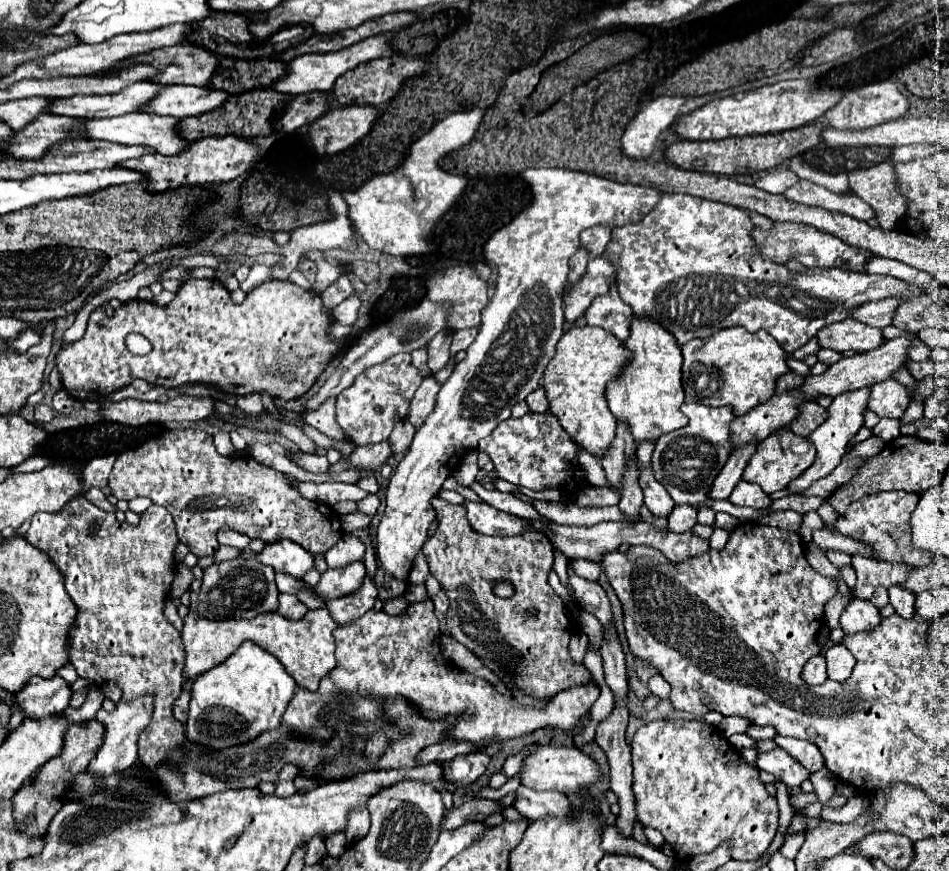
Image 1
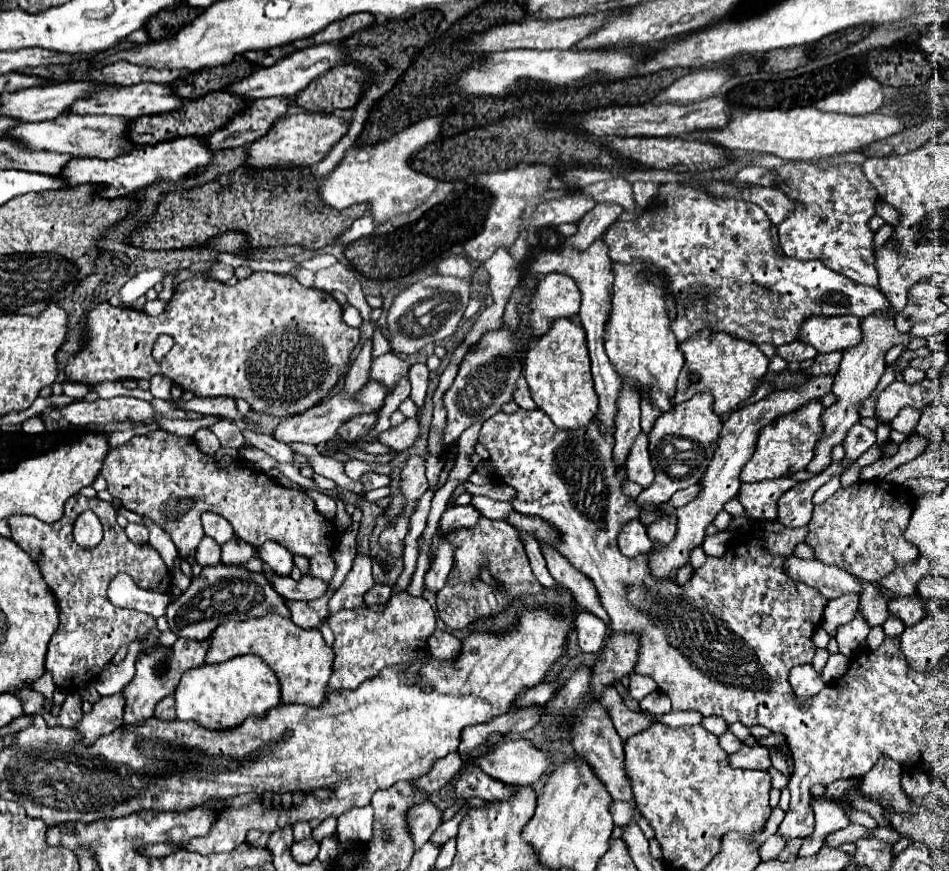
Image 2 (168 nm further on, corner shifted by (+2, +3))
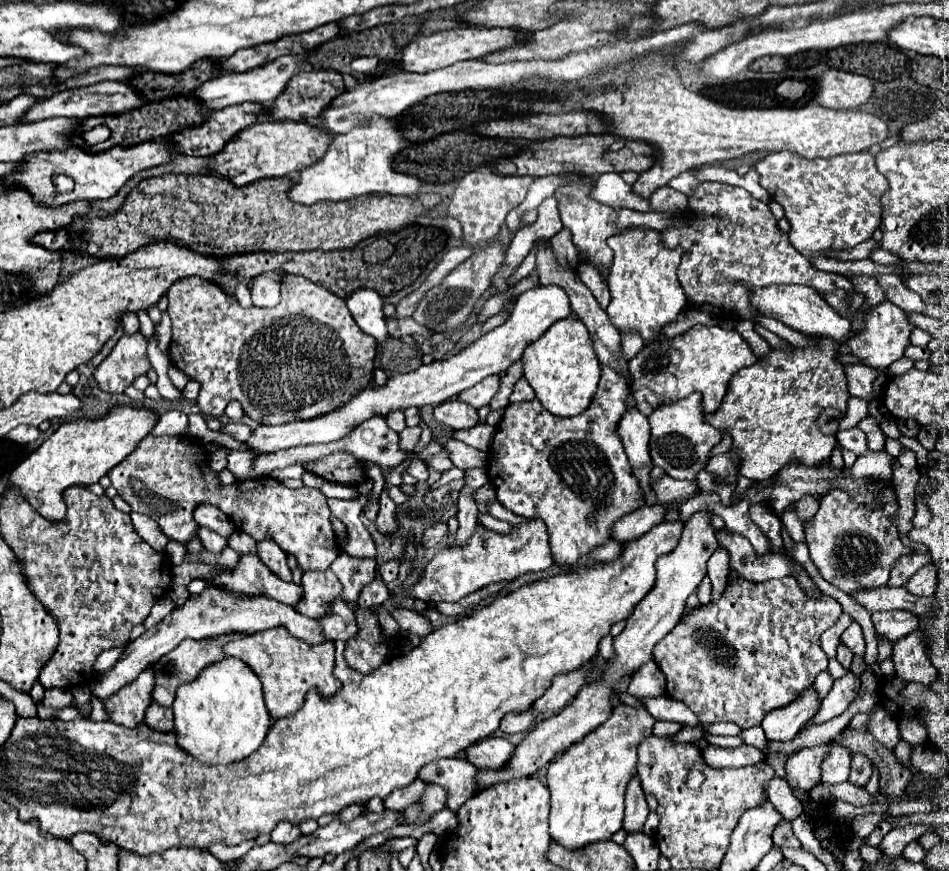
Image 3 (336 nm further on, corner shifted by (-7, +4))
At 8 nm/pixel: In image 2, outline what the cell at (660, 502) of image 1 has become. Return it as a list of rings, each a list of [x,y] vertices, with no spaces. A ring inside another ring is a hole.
[[[641,433],[629,453],[629,459],[625,463],[625,473],[627,479],[639,483],[643,489],[647,489],[653,483],[653,467],[651,467],[651,459],[649,459],[649,451],[647,451],[647,437]]]

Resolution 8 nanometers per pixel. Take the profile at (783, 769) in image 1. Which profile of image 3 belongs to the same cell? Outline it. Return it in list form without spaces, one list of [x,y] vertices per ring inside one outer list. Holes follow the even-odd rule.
[[[706,746],[700,750],[704,762],[710,768],[742,768],[748,764],[764,762],[764,756],[754,746],[738,746],[738,748],[716,748]]]

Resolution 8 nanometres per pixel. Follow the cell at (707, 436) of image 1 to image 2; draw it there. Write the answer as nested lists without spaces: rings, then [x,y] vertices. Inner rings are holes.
[[[709,393],[695,395],[685,403],[679,403],[671,413],[663,413],[649,433],[649,453],[655,469],[655,481],[643,489],[635,499],[639,507],[667,503],[679,489],[687,489],[701,481],[707,465],[717,449],[717,437],[721,431],[721,417],[711,409],[713,397]]]

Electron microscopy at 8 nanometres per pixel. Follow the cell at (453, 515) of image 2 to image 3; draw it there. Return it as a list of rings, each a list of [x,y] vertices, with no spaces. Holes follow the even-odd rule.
[[[438,522],[438,524],[428,526],[428,528],[424,530],[420,544],[422,544],[424,548],[434,548],[446,534],[448,534],[448,526],[442,524],[442,522]]]

